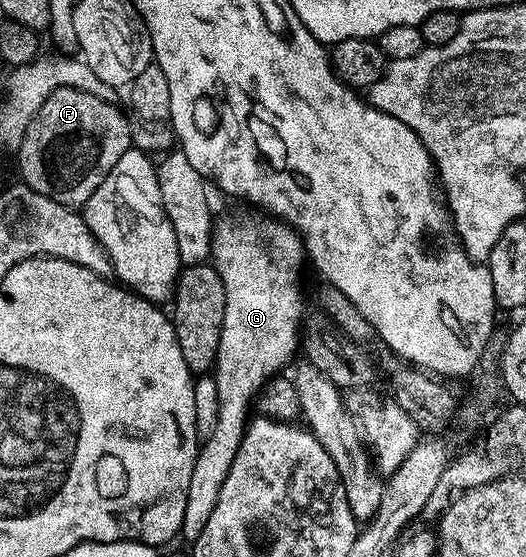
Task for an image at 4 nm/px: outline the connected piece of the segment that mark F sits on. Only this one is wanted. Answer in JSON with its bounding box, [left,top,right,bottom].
[18,87,132,211]

